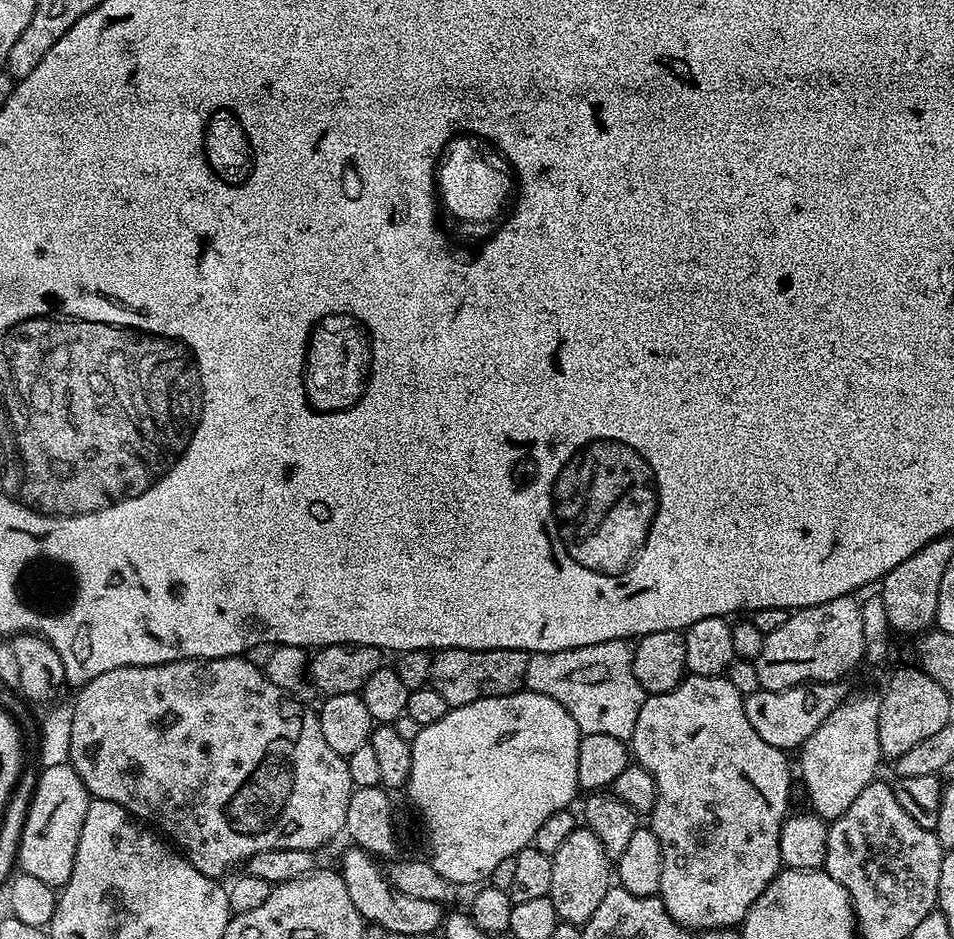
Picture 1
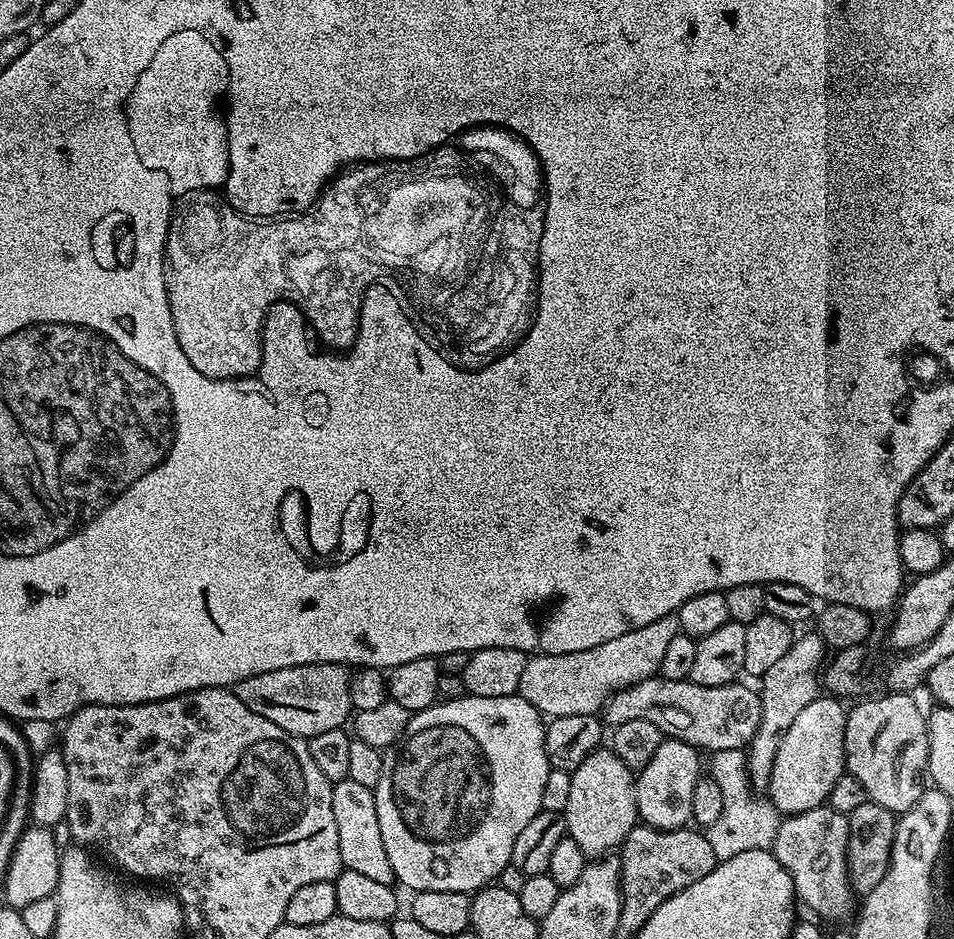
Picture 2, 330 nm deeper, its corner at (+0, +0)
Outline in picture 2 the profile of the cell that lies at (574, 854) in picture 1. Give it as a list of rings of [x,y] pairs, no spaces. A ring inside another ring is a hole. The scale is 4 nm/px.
[[[601,746],[582,758],[567,780],[568,797],[562,805],[567,836],[582,846],[585,857],[604,858],[615,853],[638,823],[633,769],[628,768],[626,762],[612,752],[611,747]]]

